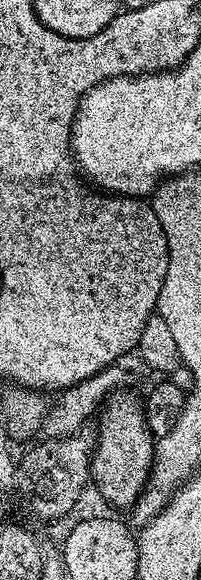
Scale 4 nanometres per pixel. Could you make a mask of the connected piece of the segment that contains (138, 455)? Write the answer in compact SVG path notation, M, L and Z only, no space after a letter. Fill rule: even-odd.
M117 390L106 397L95 431L90 477L98 492L113 506L132 507L148 483L153 465L155 437L146 424L142 403L128 391Z

